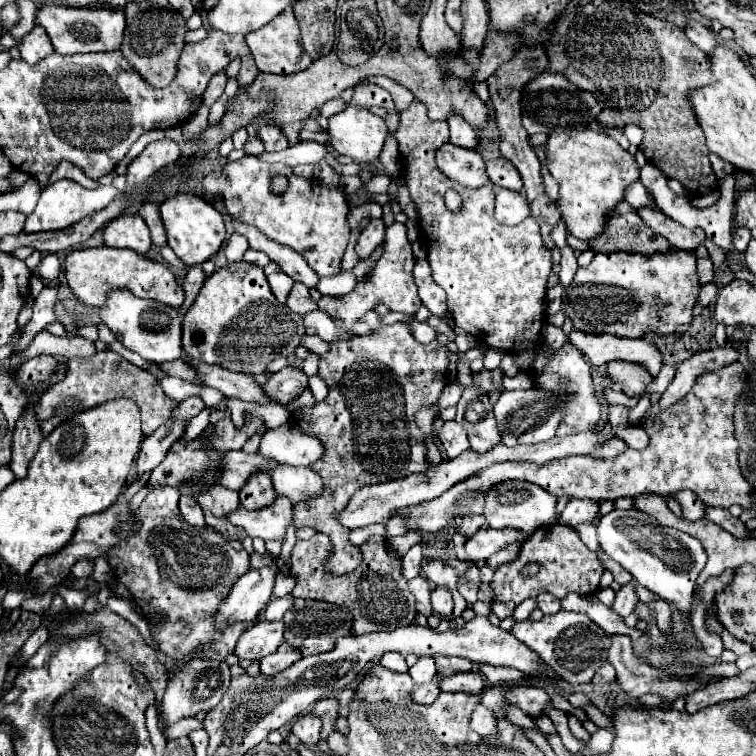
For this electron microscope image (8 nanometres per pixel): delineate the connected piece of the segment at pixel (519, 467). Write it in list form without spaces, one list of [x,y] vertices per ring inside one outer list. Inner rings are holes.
[[[734,361],[714,373],[704,373],[700,375],[688,395],[684,395],[678,403],[670,405],[668,409],[660,411],[658,415],[650,415],[644,421],[644,431],[650,437],[650,443],[642,451],[624,451],[622,455],[614,457],[612,461],[608,459],[592,459],[588,455],[576,455],[576,457],[564,457],[556,461],[548,461],[544,465],[536,463],[498,463],[492,465],[472,477],[468,481],[460,481],[460,485],[454,485],[448,489],[444,495],[426,501],[424,505],[416,505],[412,509],[400,511],[398,515],[408,517],[408,527],[410,531],[440,531],[452,523],[456,515],[472,515],[472,513],[482,513],[484,509],[484,493],[508,479],[518,479],[518,481],[530,481],[552,493],[554,497],[588,497],[592,501],[602,501],[602,499],[618,499],[618,497],[630,497],[630,495],[640,495],[640,493],[656,493],[656,495],[668,495],[670,491],[678,489],[690,489],[700,497],[710,507],[724,507],[728,509],[730,505],[742,505],[744,509],[750,509],[750,493],[752,485],[744,481],[744,475],[740,473],[738,465],[738,439],[736,439],[736,429],[734,429],[734,411],[736,411],[736,401],[744,391],[744,367],[742,363]]]

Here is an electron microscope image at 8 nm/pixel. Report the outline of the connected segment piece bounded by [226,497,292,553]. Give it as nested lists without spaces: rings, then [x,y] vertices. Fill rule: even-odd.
[[[276,497],[272,505],[264,507],[264,509],[244,509],[242,505],[234,511],[230,511],[226,515],[226,519],[236,525],[242,527],[246,531],[246,535],[253,539],[253,547],[256,549],[265,549],[265,541],[263,539],[272,539],[272,541],[282,541],[286,535],[286,527],[292,525],[292,503],[286,497]]]

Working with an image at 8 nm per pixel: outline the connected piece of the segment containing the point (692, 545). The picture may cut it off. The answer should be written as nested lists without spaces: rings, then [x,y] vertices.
[[[614,509],[612,513],[602,515],[598,523],[598,541],[604,553],[618,561],[642,587],[650,589],[660,599],[676,605],[682,611],[690,609],[698,573],[706,565],[706,553],[698,539],[678,529],[662,527],[652,517],[636,509]]]

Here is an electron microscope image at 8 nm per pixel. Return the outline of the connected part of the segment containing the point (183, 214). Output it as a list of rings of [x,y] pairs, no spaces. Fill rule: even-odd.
[[[178,193],[178,195],[172,195],[170,199],[166,199],[160,205],[160,215],[162,215],[164,227],[166,227],[168,245],[182,259],[182,263],[188,265],[188,267],[202,265],[212,255],[216,255],[218,249],[224,243],[226,227],[224,227],[222,213],[216,211],[206,199],[202,199],[202,197],[194,195],[194,193]]]

